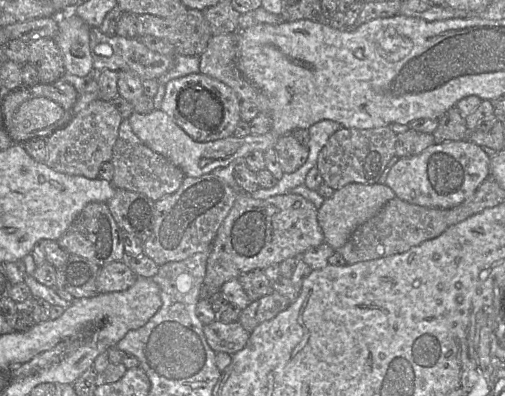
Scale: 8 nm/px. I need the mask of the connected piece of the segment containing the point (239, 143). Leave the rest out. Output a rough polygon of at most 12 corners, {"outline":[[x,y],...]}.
{"outline":[[161,109],[133,112],[134,134],[199,177],[274,148],[272,131],[196,142]]}

